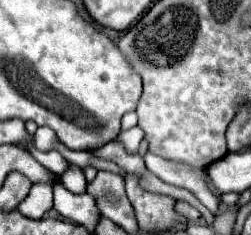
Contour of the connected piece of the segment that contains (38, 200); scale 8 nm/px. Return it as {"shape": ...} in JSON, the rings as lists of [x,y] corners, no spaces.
{"shape":[[[52,181],[52,183],[38,183],[38,185],[34,185],[32,189],[30,189],[30,193],[28,193],[28,197],[20,203],[20,213],[22,215],[26,215],[26,217],[30,217],[30,219],[42,219],[42,215],[52,207],[52,185],[54,185],[56,181]]]}

